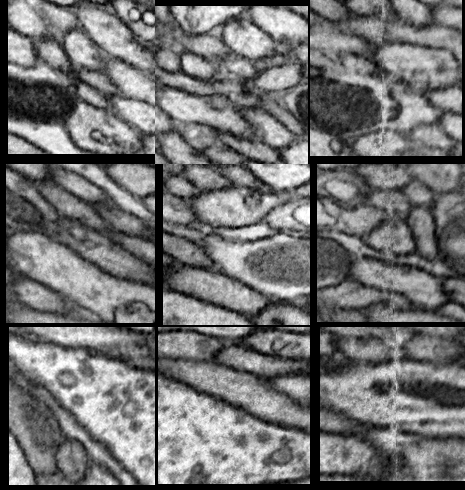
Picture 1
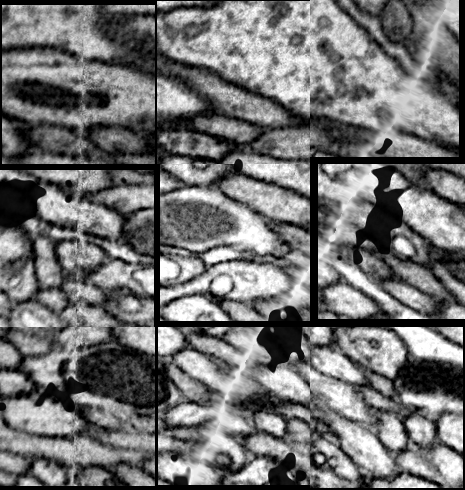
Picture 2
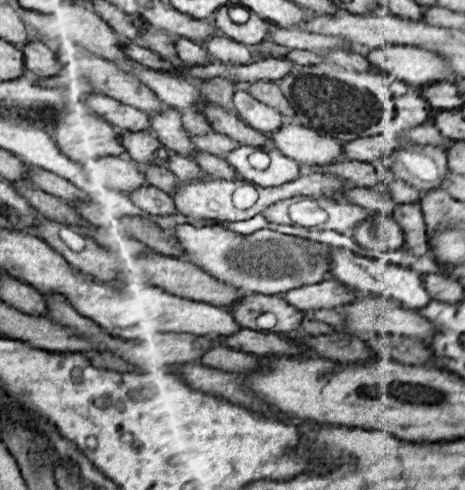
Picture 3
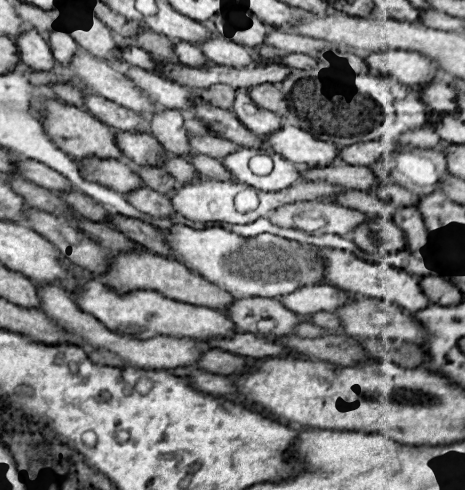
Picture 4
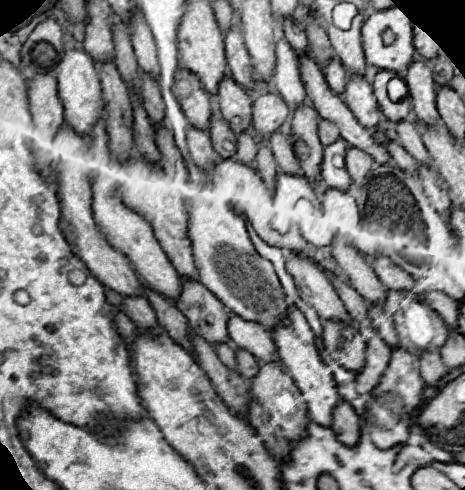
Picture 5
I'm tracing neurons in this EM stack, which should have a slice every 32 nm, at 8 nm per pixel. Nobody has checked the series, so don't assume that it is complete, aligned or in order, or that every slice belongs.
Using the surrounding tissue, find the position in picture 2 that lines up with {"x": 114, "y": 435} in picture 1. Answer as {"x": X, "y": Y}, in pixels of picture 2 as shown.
{"x": 354, "y": 48}

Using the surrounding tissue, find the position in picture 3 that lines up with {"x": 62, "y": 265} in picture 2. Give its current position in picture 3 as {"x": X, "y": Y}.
{"x": 398, "y": 227}

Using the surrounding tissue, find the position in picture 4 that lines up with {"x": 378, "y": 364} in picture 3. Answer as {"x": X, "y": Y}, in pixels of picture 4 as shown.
{"x": 380, "y": 369}

